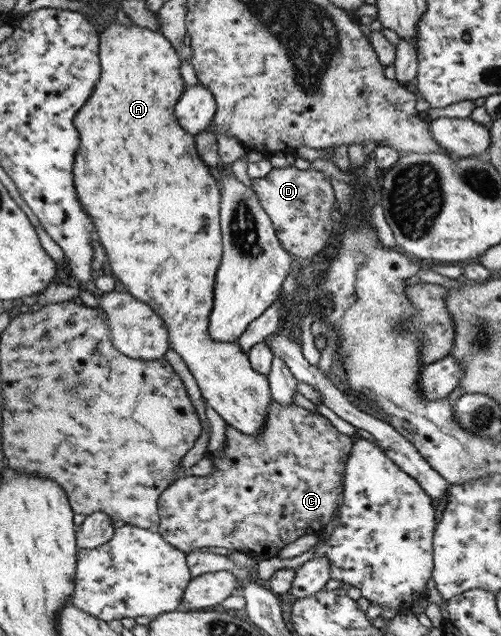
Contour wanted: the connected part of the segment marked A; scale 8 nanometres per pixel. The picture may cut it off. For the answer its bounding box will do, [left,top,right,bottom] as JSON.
[72,21,272,436]

